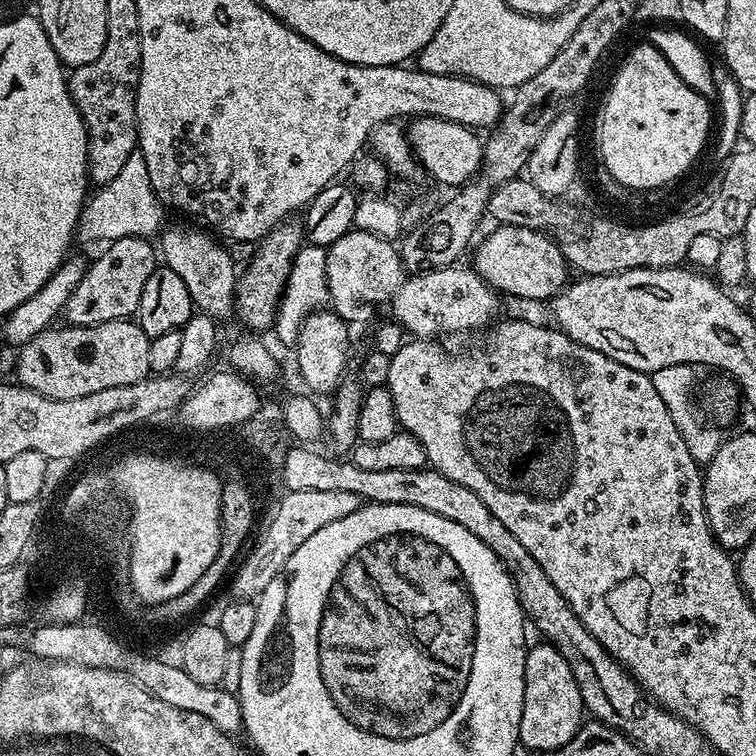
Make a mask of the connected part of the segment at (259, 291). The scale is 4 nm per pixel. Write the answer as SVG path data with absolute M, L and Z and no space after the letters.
M285 222L276 228L271 228L263 240L256 244L256 252L252 260L239 273L235 292L235 315L240 318L243 326L248 330L256 328L271 329L276 322L276 310L284 296L284 288L290 278L292 263L296 261L302 241L304 230L299 223Z

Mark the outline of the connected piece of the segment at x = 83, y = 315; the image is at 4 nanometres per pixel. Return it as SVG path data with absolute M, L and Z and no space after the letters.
M127 236L111 241L108 248L93 264L84 270L82 282L70 294L62 313L69 325L85 328L111 320L131 317L139 309L142 290L150 274L158 267L158 252L151 239L142 236Z

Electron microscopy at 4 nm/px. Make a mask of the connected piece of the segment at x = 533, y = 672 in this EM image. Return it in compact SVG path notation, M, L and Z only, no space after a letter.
M539 643L533 648L531 645L527 649L528 657L524 663L524 701L522 702L519 743L523 747L525 744L532 752L550 754L554 750L566 746L566 742L570 742L570 738L574 738L574 734L580 729L581 724L585 723L586 709L582 702L578 682L574 682L574 670L570 670L570 662L566 662L566 658L562 658L562 654L558 654L558 650L553 644Z

